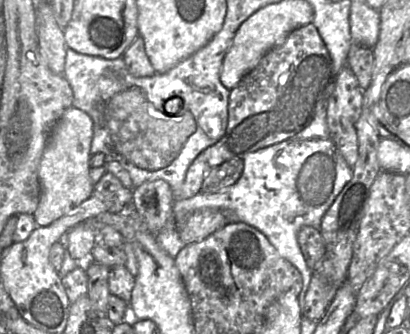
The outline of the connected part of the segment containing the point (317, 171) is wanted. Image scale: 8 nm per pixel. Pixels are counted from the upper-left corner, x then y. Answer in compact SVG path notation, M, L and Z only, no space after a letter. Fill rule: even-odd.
M326 107L318 110L312 122L295 136L251 152L243 161L243 172L233 185L215 193L199 192L190 198L176 200L173 205L175 229L163 229L154 236L160 247L175 258L186 246L178 234L182 220L206 208L232 211L236 222L246 223L261 231L280 256L301 273L302 289L298 302L303 313L313 271L305 261L297 234L304 226L320 229L325 213L352 179L353 168L346 163L330 136Z

